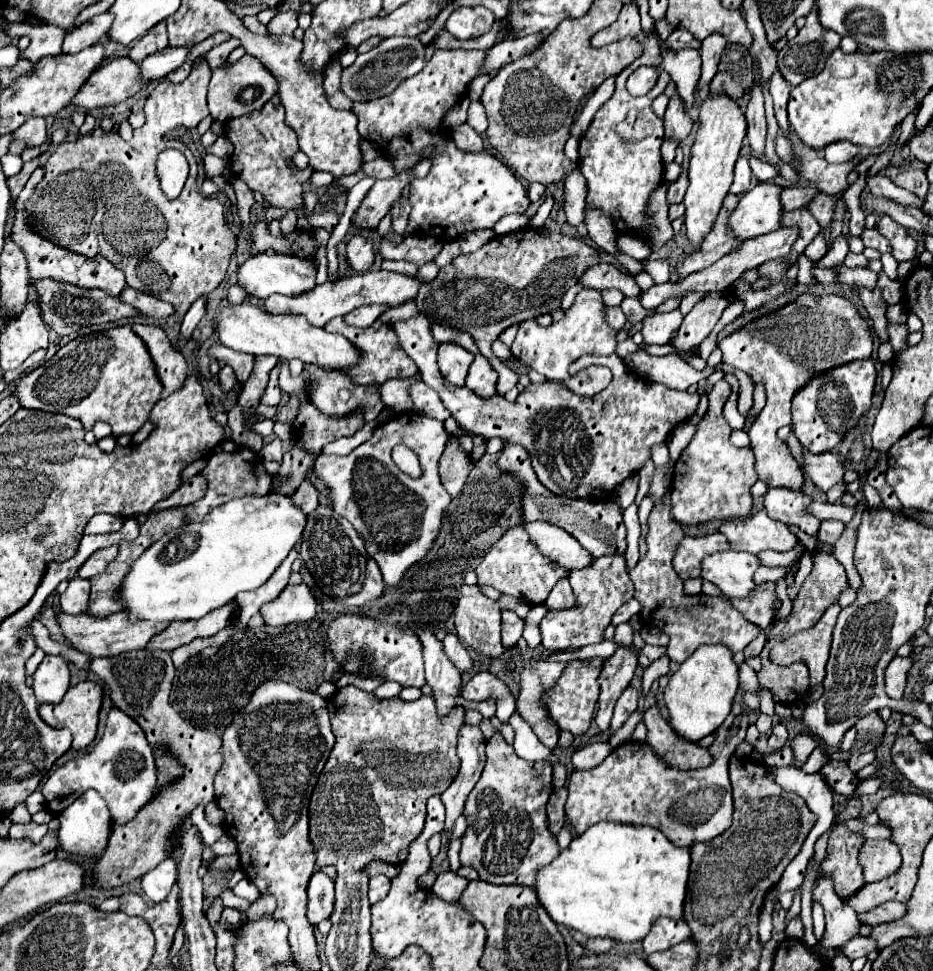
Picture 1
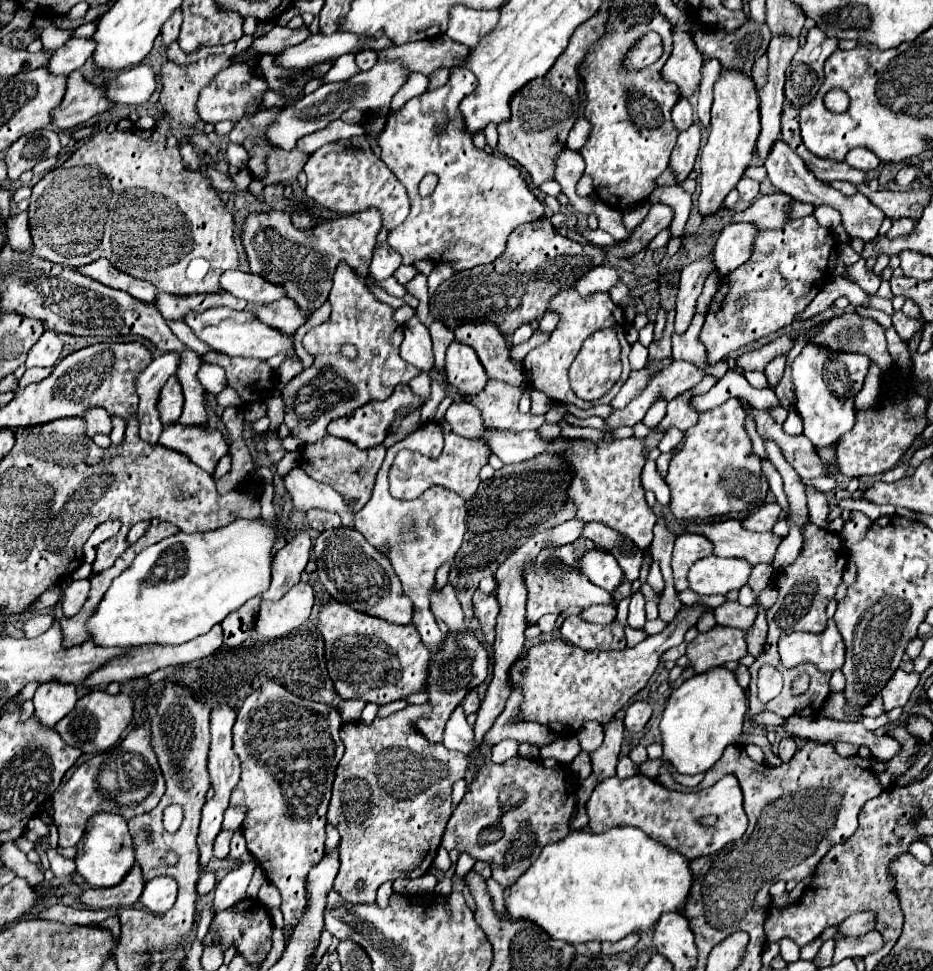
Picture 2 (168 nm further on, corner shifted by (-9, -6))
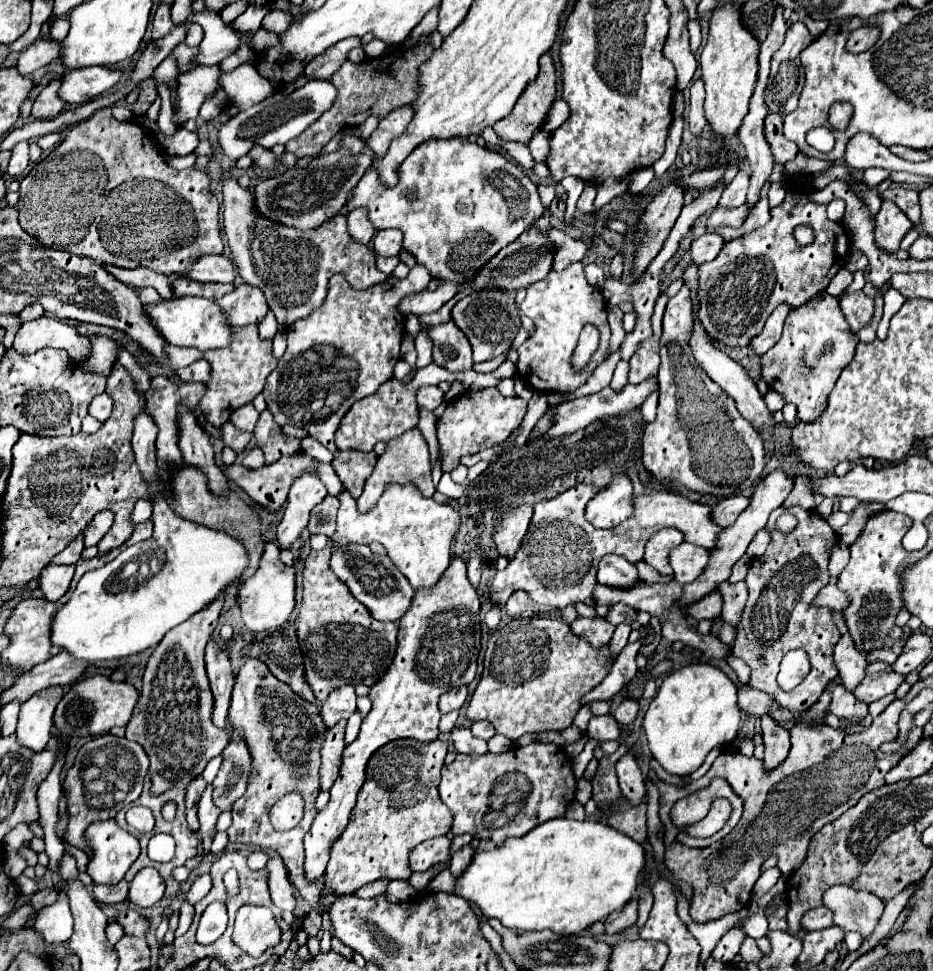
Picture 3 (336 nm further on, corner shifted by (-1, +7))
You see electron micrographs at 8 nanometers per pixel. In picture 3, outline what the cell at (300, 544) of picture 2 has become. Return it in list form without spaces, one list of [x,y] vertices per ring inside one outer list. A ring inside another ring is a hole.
[[[303,473],[291,487],[289,491],[289,499],[283,511],[283,519],[277,525],[277,539],[275,543],[279,545],[279,549],[289,549],[295,539],[301,535],[301,531],[307,525],[309,519],[309,511],[323,501],[323,497],[327,495],[325,485],[311,473]]]

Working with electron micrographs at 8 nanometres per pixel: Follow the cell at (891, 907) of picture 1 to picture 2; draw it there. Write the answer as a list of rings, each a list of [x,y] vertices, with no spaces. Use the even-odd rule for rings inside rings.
[[[857,912],[853,916],[847,916],[839,924],[837,932],[843,934],[843,936],[861,936],[861,934],[873,930],[873,928],[875,928],[875,916],[867,914],[867,912]]]

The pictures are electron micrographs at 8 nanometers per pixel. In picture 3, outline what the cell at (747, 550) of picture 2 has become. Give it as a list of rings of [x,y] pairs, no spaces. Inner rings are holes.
[[[577,485],[557,495],[555,499],[535,505],[529,533],[525,535],[513,563],[495,573],[489,593],[491,605],[503,607],[517,589],[523,589],[529,591],[531,599],[539,605],[567,607],[575,603],[585,603],[593,607],[593,585],[597,583],[597,565],[603,555],[615,553],[631,563],[637,563],[643,559],[643,549],[651,535],[665,527],[675,527],[683,531],[685,541],[705,549],[713,549],[717,543],[717,535],[721,535],[721,527],[713,523],[711,505],[693,503],[679,493],[657,489],[647,489],[639,497],[633,495],[635,513],[623,523],[623,527],[613,527],[605,531],[595,529],[591,523],[585,521],[583,511],[587,501],[595,497],[597,491],[599,489],[591,485]]]

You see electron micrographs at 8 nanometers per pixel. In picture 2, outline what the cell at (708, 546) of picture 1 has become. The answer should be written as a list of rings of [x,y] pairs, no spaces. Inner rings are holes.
[[[679,534],[677,536],[675,548],[673,548],[673,558],[671,558],[673,580],[675,580],[677,592],[681,592],[689,586],[689,582],[687,582],[689,566],[709,554],[713,554],[713,544],[709,544],[709,540],[705,540],[703,536],[697,536],[697,534]]]

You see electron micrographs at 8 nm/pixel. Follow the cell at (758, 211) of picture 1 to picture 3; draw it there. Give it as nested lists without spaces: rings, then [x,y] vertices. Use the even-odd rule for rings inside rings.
[[[705,233],[703,237],[699,237],[699,239],[695,239],[691,243],[691,259],[697,265],[707,263],[707,261],[713,261],[719,255],[719,251],[721,251],[723,245],[725,245],[725,241],[719,235]]]

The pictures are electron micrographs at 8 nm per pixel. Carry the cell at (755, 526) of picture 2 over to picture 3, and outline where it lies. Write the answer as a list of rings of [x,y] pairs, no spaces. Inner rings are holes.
[[[735,495],[735,497],[723,499],[721,503],[717,503],[713,507],[713,519],[721,527],[729,527],[737,521],[737,517],[741,515],[741,511],[745,511],[747,505],[749,505],[749,497],[745,497],[745,495]]]

